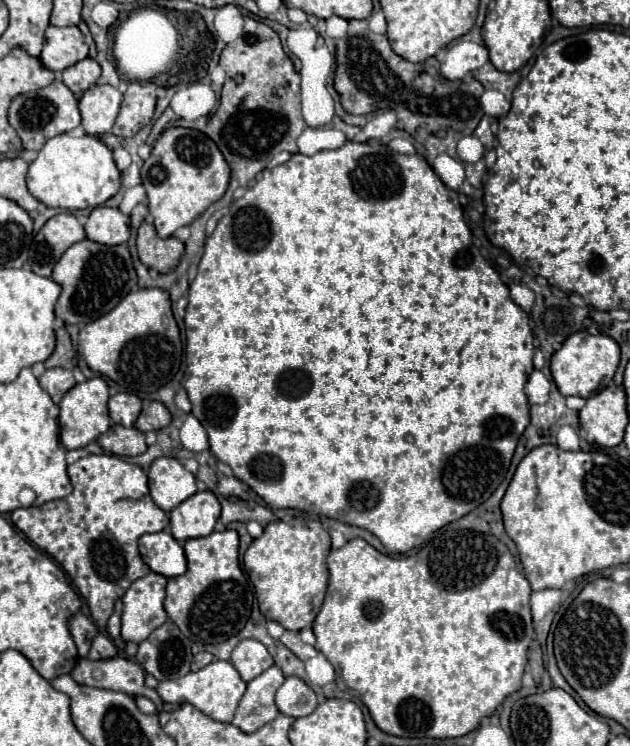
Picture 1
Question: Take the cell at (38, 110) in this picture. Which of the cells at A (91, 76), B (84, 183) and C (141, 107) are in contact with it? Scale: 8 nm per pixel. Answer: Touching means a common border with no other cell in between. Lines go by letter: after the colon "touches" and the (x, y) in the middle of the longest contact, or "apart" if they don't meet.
A: touches (67, 86)
B: touches (56, 136)
C: apart

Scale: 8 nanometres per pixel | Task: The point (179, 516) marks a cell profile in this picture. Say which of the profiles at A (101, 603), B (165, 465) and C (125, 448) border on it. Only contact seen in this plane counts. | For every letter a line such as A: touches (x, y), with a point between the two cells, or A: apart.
A: touches (169, 520)
B: touches (183, 500)
C: apart

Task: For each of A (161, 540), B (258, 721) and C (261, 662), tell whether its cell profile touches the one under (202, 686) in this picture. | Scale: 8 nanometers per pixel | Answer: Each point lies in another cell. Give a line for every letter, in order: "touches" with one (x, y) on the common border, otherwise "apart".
A: apart
B: touches (238, 701)
C: touches (237, 671)

